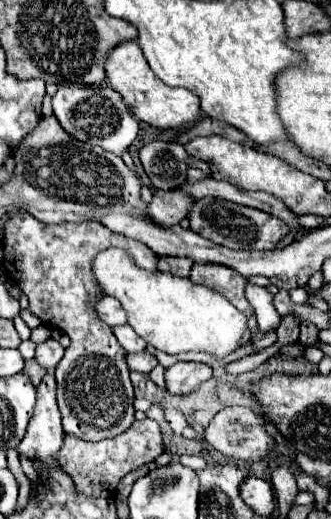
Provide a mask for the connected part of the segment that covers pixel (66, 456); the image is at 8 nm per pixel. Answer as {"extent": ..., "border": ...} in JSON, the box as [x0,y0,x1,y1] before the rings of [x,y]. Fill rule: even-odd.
{"extent":[57,418,163,500],"border":[[[143,418],[143,420],[135,420],[131,428],[125,430],[123,434],[95,444],[79,440],[77,436],[71,436],[71,434],[63,434],[63,446],[57,452],[57,462],[59,462],[59,468],[73,478],[75,490],[79,494],[113,500],[121,478],[131,470],[139,468],[141,464],[155,462],[155,458],[161,452],[163,452],[163,436],[161,436],[159,424],[151,418]]]}

